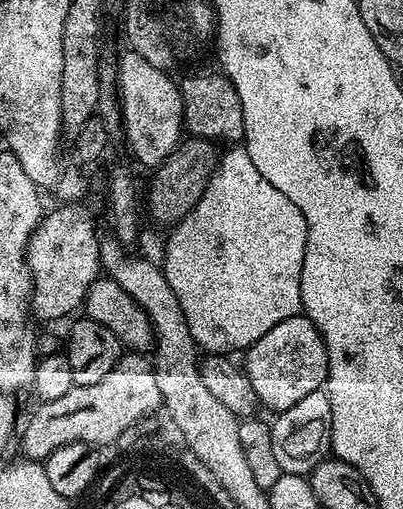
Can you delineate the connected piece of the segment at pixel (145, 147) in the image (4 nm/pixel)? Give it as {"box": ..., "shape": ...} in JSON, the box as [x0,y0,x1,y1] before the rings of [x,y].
{"box":[116,50,184,166],"shape":[[[129,50],[116,60],[118,83],[116,91],[122,106],[124,140],[130,143],[134,156],[142,164],[157,166],[172,154],[184,136],[182,123],[182,94],[169,71],[152,66]]]}

